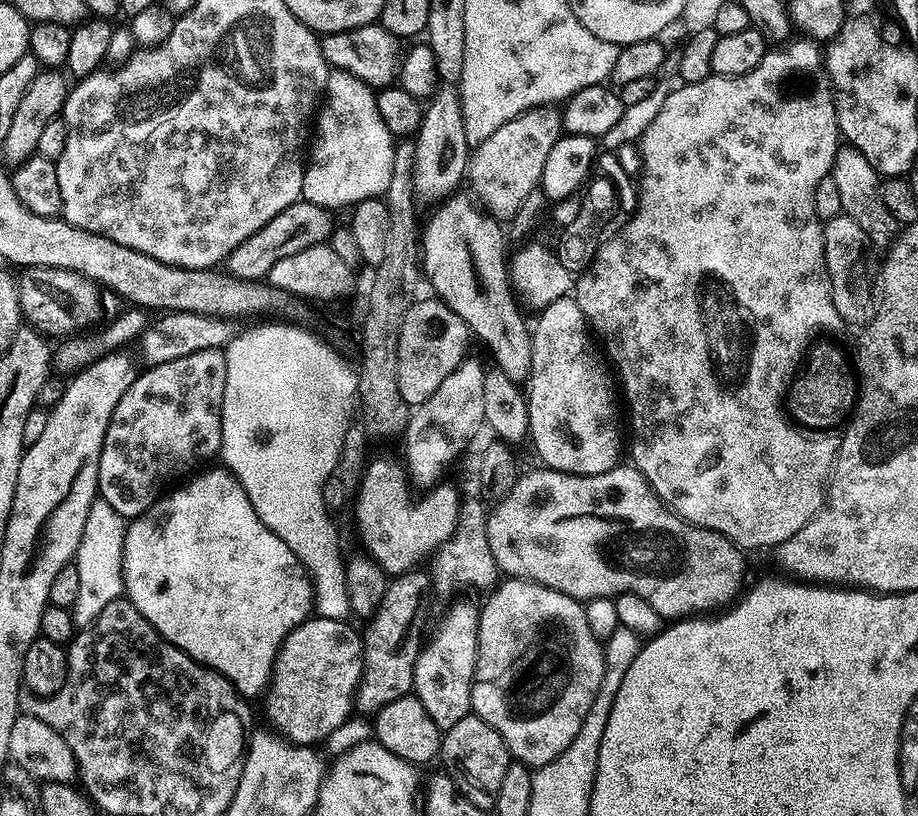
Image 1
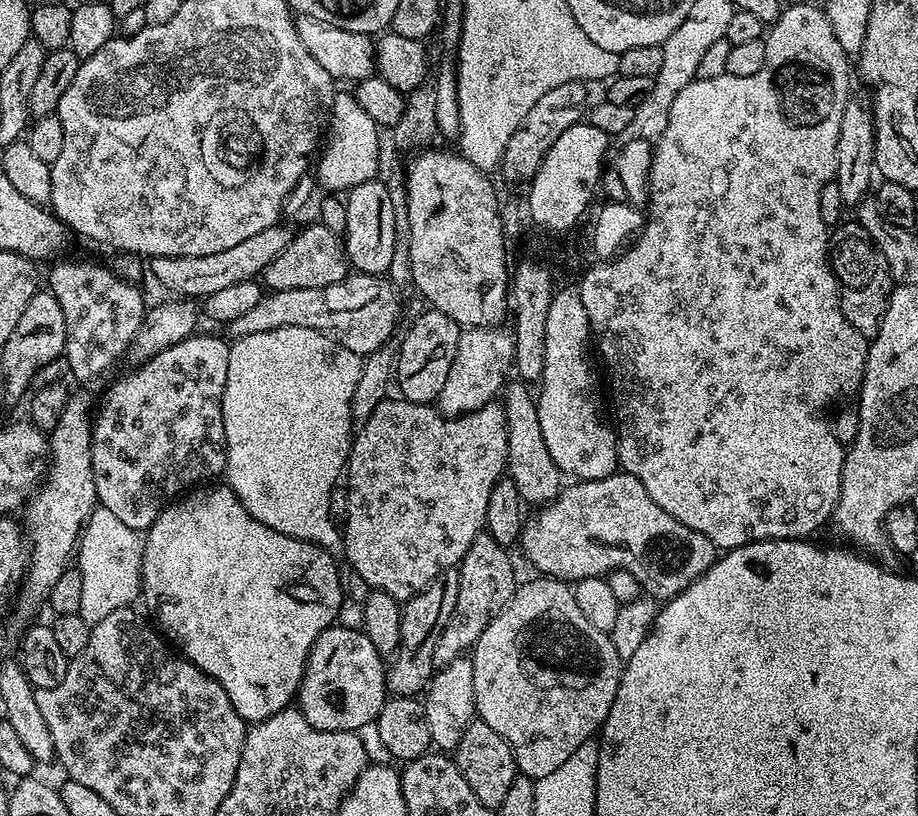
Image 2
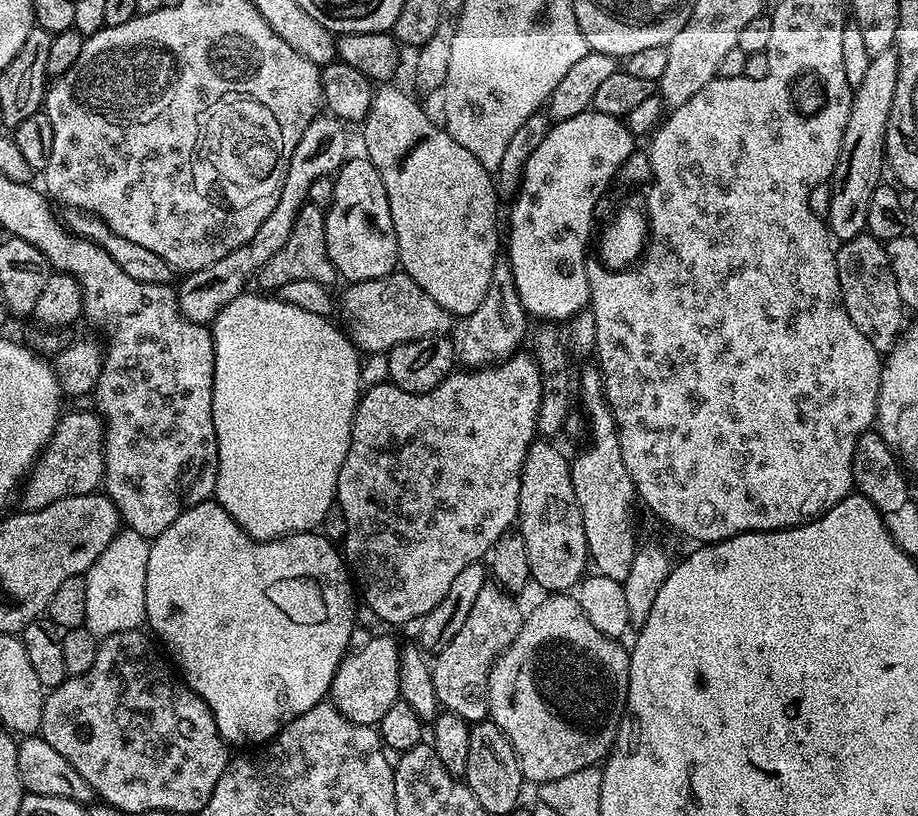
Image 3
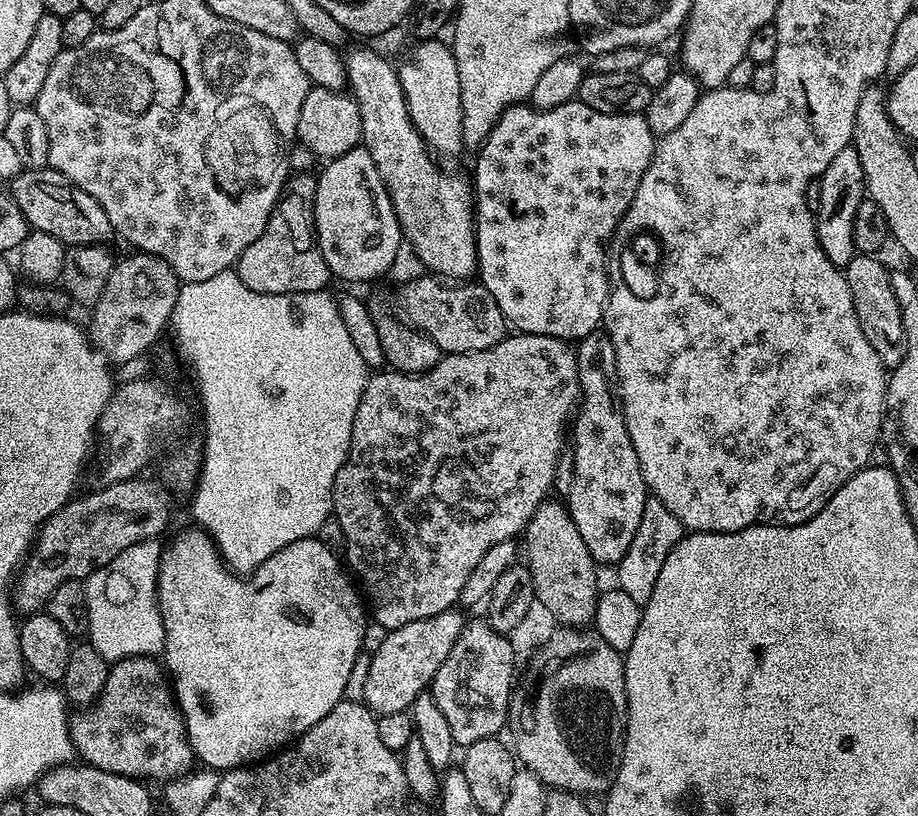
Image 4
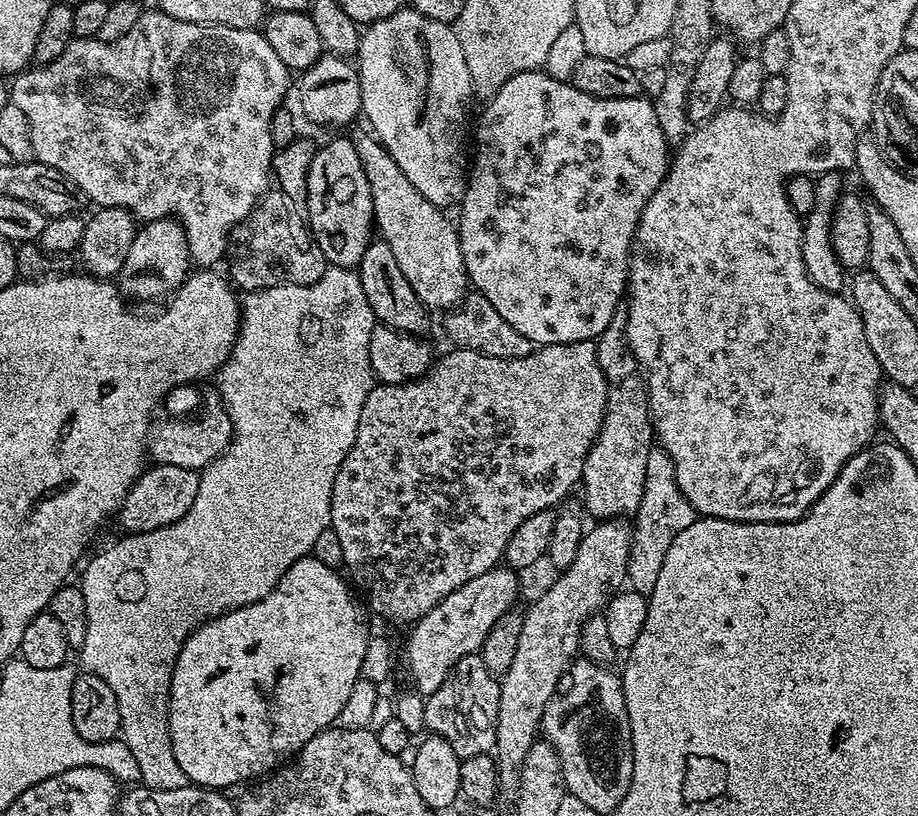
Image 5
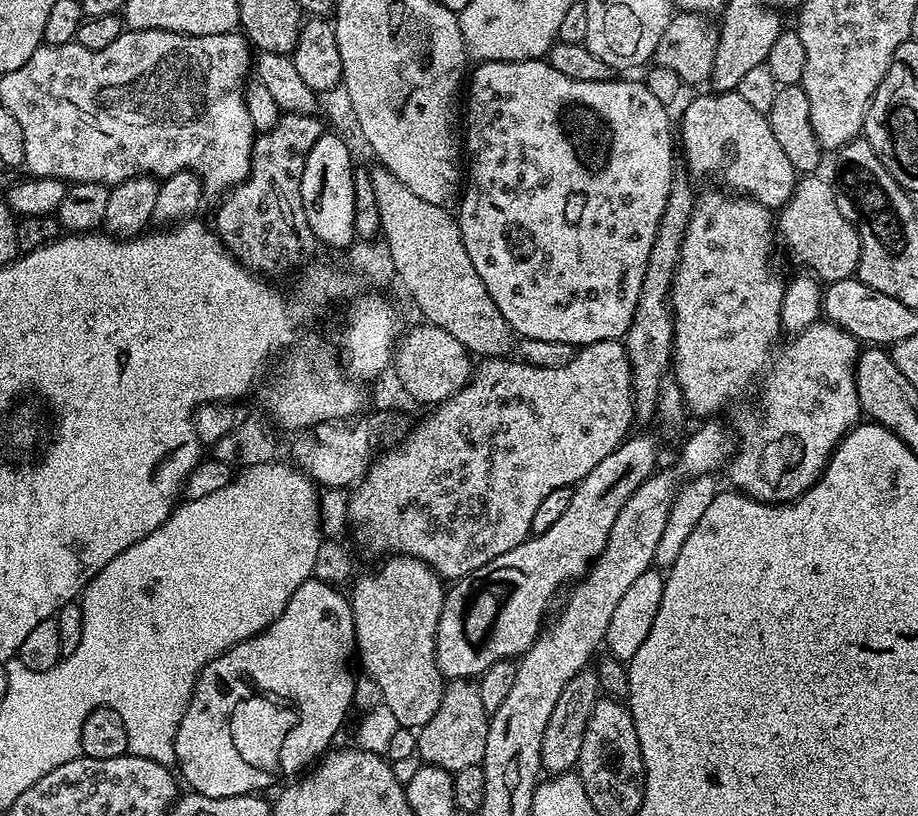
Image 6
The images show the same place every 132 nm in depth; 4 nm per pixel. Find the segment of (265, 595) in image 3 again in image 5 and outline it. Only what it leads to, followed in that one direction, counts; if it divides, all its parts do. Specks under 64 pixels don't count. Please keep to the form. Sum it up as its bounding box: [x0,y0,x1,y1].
[166,554,370,790]

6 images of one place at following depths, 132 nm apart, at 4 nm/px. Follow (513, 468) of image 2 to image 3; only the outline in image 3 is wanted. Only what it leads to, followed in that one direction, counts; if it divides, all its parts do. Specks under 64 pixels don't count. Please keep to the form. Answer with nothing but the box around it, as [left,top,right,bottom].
[518,438,590,594]

